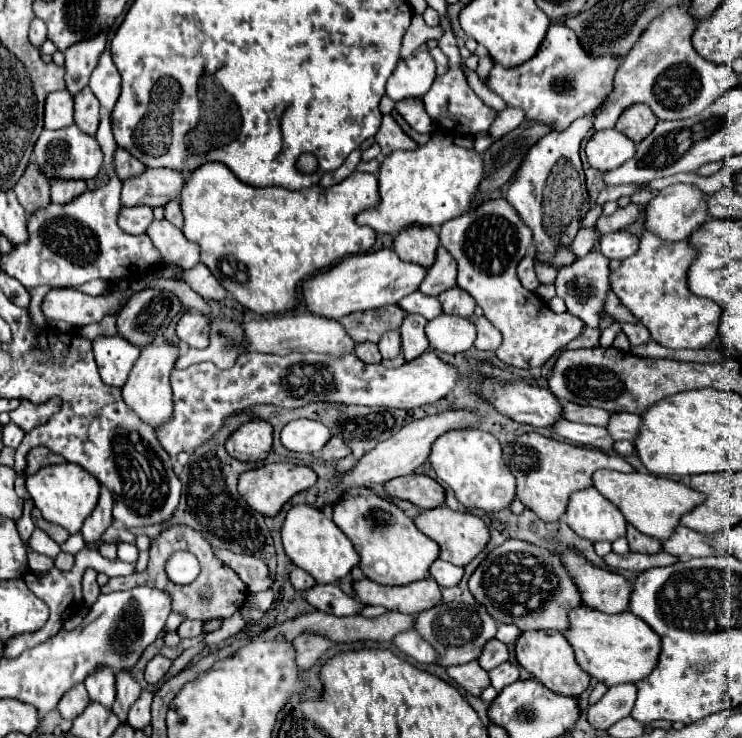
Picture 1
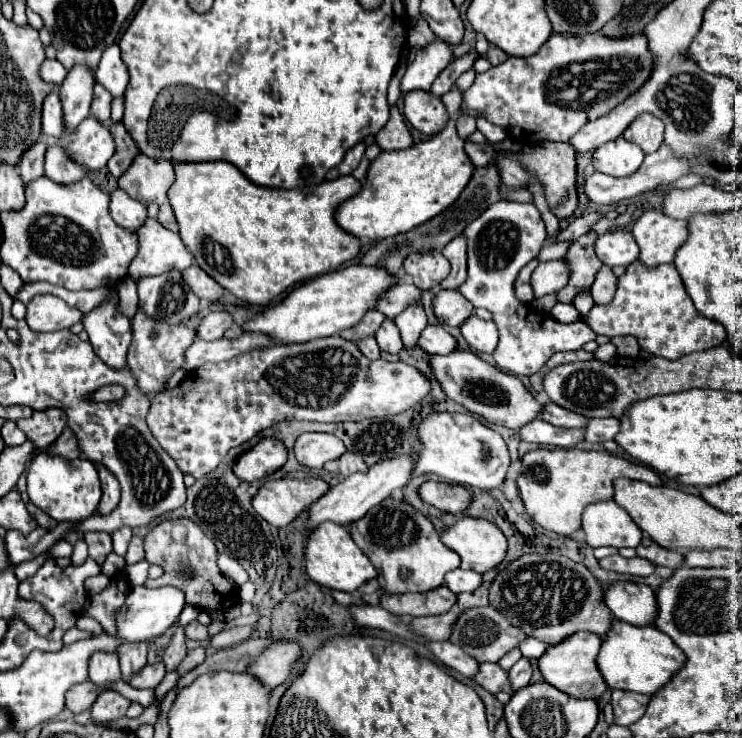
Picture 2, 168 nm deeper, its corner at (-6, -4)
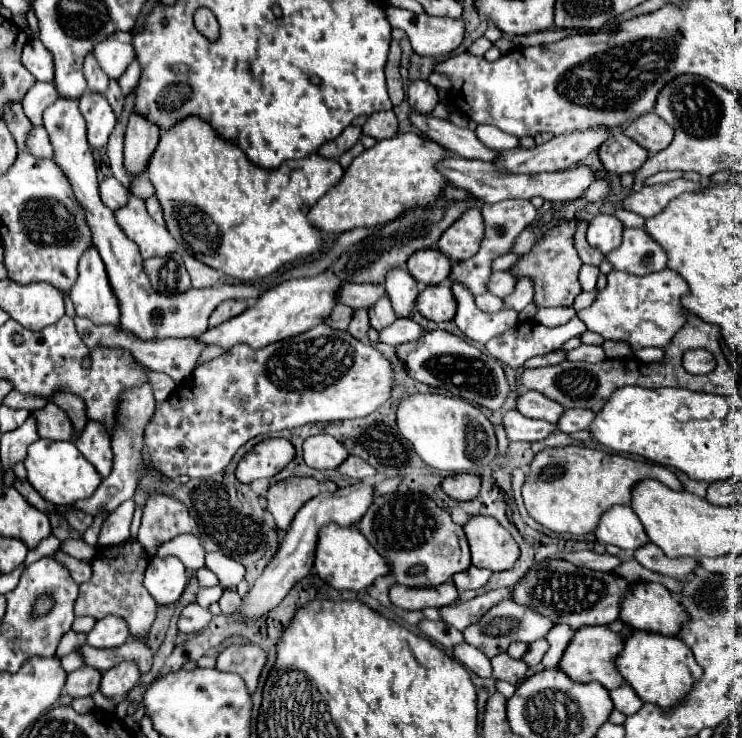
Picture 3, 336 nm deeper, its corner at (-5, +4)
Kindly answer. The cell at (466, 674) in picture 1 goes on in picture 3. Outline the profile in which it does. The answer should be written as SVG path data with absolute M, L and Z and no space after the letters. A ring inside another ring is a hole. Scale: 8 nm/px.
M498 654L492 658L492 678L506 680L510 684L520 684L526 678L528 666L522 660L514 660L508 654Z

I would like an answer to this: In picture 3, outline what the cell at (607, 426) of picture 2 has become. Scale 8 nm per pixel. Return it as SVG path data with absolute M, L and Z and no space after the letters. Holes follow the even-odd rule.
M566 410L560 418L560 430L570 434L570 432L578 432L578 430L586 430L592 424L592 418L596 418L596 412L592 410Z

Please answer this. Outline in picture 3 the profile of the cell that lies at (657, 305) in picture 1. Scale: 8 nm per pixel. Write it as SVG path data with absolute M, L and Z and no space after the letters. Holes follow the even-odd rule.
M672 268L646 274L644 278L612 270L608 274L606 288L598 290L594 302L588 308L578 310L578 318L586 324L588 330L598 332L602 338L626 340L632 350L646 346L664 348L688 320L686 308L682 306L684 296L688 296L688 284Z

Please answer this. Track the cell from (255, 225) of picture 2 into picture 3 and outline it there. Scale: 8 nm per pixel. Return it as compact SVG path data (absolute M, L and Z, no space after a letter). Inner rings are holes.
M190 116L186 122L182 120L178 126L168 130L168 134L164 132L148 164L148 178L156 188L168 230L176 242L196 260L248 284L256 284L276 274L280 268L294 264L296 260L308 260L320 252L324 236L322 230L308 220L306 210L318 202L322 192L328 192L336 182L340 182L342 176L344 170L336 160L324 160L318 154L302 160L288 160L278 170L258 168L248 162L238 146L216 136L212 126L196 116Z

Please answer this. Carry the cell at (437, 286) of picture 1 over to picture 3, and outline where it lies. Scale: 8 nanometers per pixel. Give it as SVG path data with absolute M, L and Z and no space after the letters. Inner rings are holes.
M480 208L468 210L462 218L458 218L438 240L438 250L444 252L450 260L462 262L472 258L478 252L480 240L484 234Z

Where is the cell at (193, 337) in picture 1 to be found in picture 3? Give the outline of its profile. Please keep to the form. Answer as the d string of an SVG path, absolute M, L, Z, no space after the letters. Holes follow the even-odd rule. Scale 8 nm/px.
M226 300L226 302L222 302L222 304L210 314L210 318L208 318L208 328L220 326L222 322L226 322L226 320L238 316L238 314L244 312L244 310L246 310L246 304L244 304L242 300Z

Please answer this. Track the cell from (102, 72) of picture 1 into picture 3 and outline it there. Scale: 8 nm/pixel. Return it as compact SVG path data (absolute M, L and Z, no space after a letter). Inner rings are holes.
M116 32L110 34L104 42L100 42L92 54L96 56L100 68L108 74L108 78L118 80L124 70L130 66L134 58L134 48L132 48L132 34L130 32Z

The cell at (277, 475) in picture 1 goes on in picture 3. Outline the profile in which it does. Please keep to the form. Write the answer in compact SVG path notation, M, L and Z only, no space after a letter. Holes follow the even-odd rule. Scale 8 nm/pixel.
M286 478L268 488L268 512L274 516L280 530L288 530L294 514L320 492L334 492L338 486L330 480L316 478Z

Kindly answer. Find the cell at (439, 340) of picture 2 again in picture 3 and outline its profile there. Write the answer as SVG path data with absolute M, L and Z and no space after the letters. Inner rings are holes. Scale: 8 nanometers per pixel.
M398 318L392 326L388 326L380 332L380 342L400 346L404 342L414 342L422 334L424 334L424 328L420 324L416 324L410 318Z

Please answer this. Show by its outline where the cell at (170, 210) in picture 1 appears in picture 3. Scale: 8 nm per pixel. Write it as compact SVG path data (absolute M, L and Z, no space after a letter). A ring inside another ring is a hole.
M150 196L150 198L146 200L146 208L148 208L150 216L152 216L158 224L166 224L166 222L164 222L164 214L162 214L162 210L160 210L160 202L158 202L156 196Z

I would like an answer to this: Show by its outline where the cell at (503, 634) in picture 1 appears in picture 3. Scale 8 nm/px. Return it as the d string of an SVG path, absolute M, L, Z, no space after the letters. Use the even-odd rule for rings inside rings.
M554 626L554 628L544 636L544 638L548 640L548 644L550 644L548 654L544 654L544 660L542 660L542 664L544 664L546 668L556 668L556 666L558 666L558 660L560 660L564 648L568 646L572 634L574 634L574 630L568 628L568 626Z

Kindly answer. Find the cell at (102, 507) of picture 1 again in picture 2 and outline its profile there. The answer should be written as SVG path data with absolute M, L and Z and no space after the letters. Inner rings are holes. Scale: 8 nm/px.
M95 464L95 468L99 472L101 488L103 488L103 498L101 498L101 504L99 504L99 512L105 516L105 514L115 510L115 506L119 502L119 496L121 496L121 486L119 486L119 480L113 478L113 474L109 474L109 470L105 466Z

